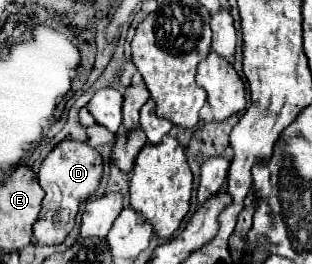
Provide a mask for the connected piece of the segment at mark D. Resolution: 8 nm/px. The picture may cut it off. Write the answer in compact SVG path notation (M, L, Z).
M73 139L61 141L45 157L39 169L39 185L45 191L45 199L43 199L43 209L39 213L39 219L33 225L33 235L39 245L63 243L63 239L69 235L69 231L75 225L79 205L99 189L101 177L103 177L103 159L99 151L93 149L89 143L81 143Z

